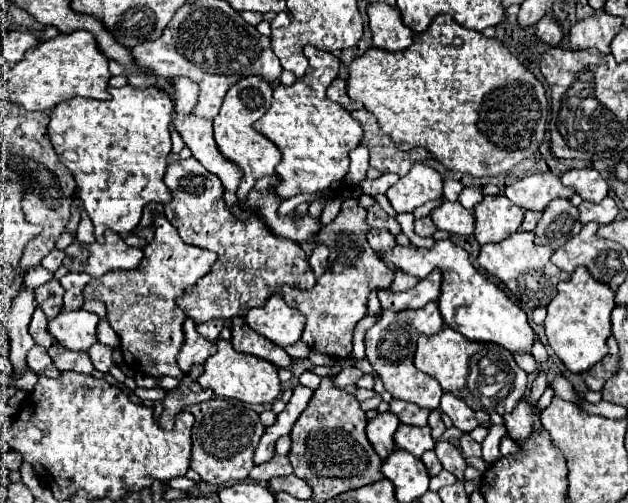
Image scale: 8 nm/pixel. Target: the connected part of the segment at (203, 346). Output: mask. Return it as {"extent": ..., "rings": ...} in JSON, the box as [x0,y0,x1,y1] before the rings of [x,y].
{"extent":[178,319,216,373],"rings":[[[186,319],[184,323],[184,335],[186,335],[186,343],[178,353],[178,365],[184,373],[190,371],[192,365],[196,363],[204,363],[210,355],[216,353],[216,345],[208,339],[204,339],[198,331],[196,331],[196,323],[192,319]]]}

